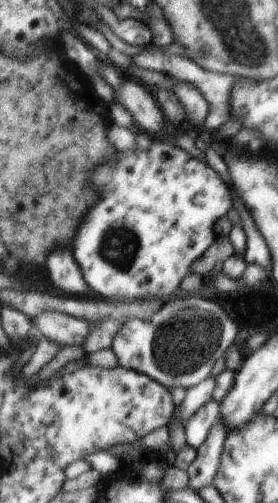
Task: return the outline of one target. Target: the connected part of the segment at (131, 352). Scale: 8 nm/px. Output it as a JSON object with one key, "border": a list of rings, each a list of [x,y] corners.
{"border":[[[199,295],[175,298],[165,303],[162,310],[152,318],[138,320],[134,317],[132,320],[128,320],[126,326],[118,332],[118,336],[114,340],[114,352],[116,352],[115,356],[122,367],[146,373],[170,390],[184,388],[188,391],[204,382],[212,374],[216,362],[222,356],[226,356],[230,346],[236,342],[238,329],[235,317],[232,318],[228,310],[212,300],[200,298]]]}

